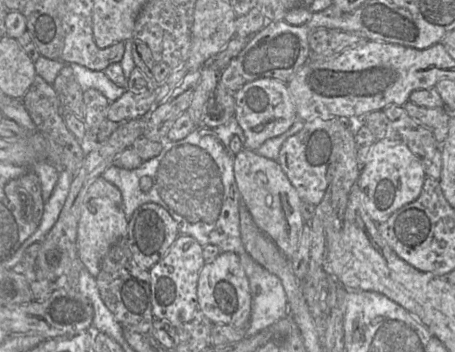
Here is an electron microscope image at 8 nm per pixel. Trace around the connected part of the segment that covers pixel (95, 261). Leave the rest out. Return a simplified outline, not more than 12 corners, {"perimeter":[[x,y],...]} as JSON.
{"perimeter":[[101,176],[87,189],[78,257],[99,274],[109,248],[126,238],[120,190]]}

